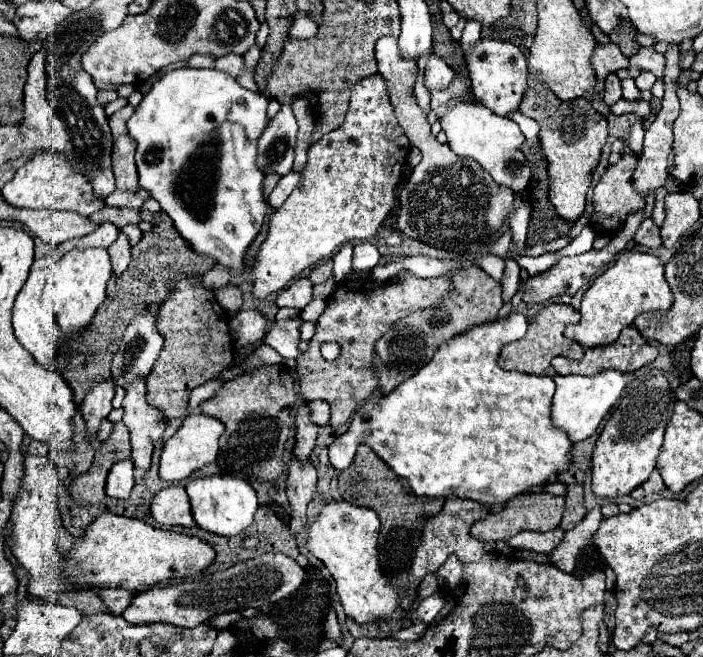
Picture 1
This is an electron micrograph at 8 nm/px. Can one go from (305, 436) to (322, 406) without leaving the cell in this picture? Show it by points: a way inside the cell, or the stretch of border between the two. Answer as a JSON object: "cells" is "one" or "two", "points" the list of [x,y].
{"cells":"two","points":[[308,401],[308,405],[311,409],[311,420],[317,426],[319,426]]}

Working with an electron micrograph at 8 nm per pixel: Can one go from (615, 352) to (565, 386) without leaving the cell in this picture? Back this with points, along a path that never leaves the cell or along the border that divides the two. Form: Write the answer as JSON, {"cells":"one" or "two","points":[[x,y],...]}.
{"cells":"two","points":[[552,373],[563,376],[583,375],[593,377],[602,371],[616,370],[629,374]]}

